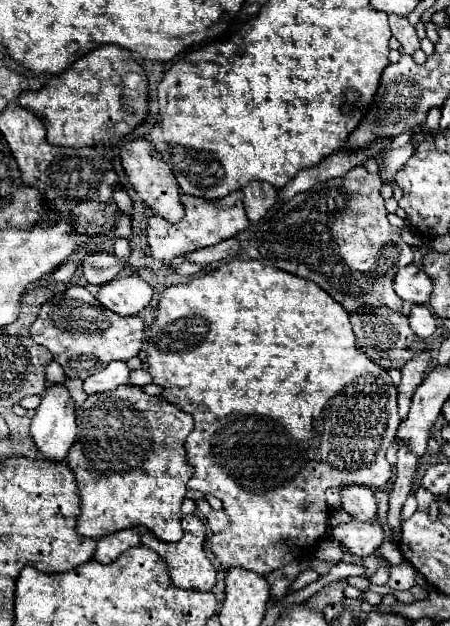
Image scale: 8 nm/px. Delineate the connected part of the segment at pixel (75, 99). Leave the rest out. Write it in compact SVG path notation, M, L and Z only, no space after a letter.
M104 44L76 60L66 72L52 76L48 84L38 92L22 92L18 104L36 116L42 118L48 130L48 144L56 146L70 146L70 148L84 148L84 146L102 146L106 140L112 140L110 132L116 136L126 138L138 126L146 122L148 116L148 78L138 60L124 48L114 44Z

